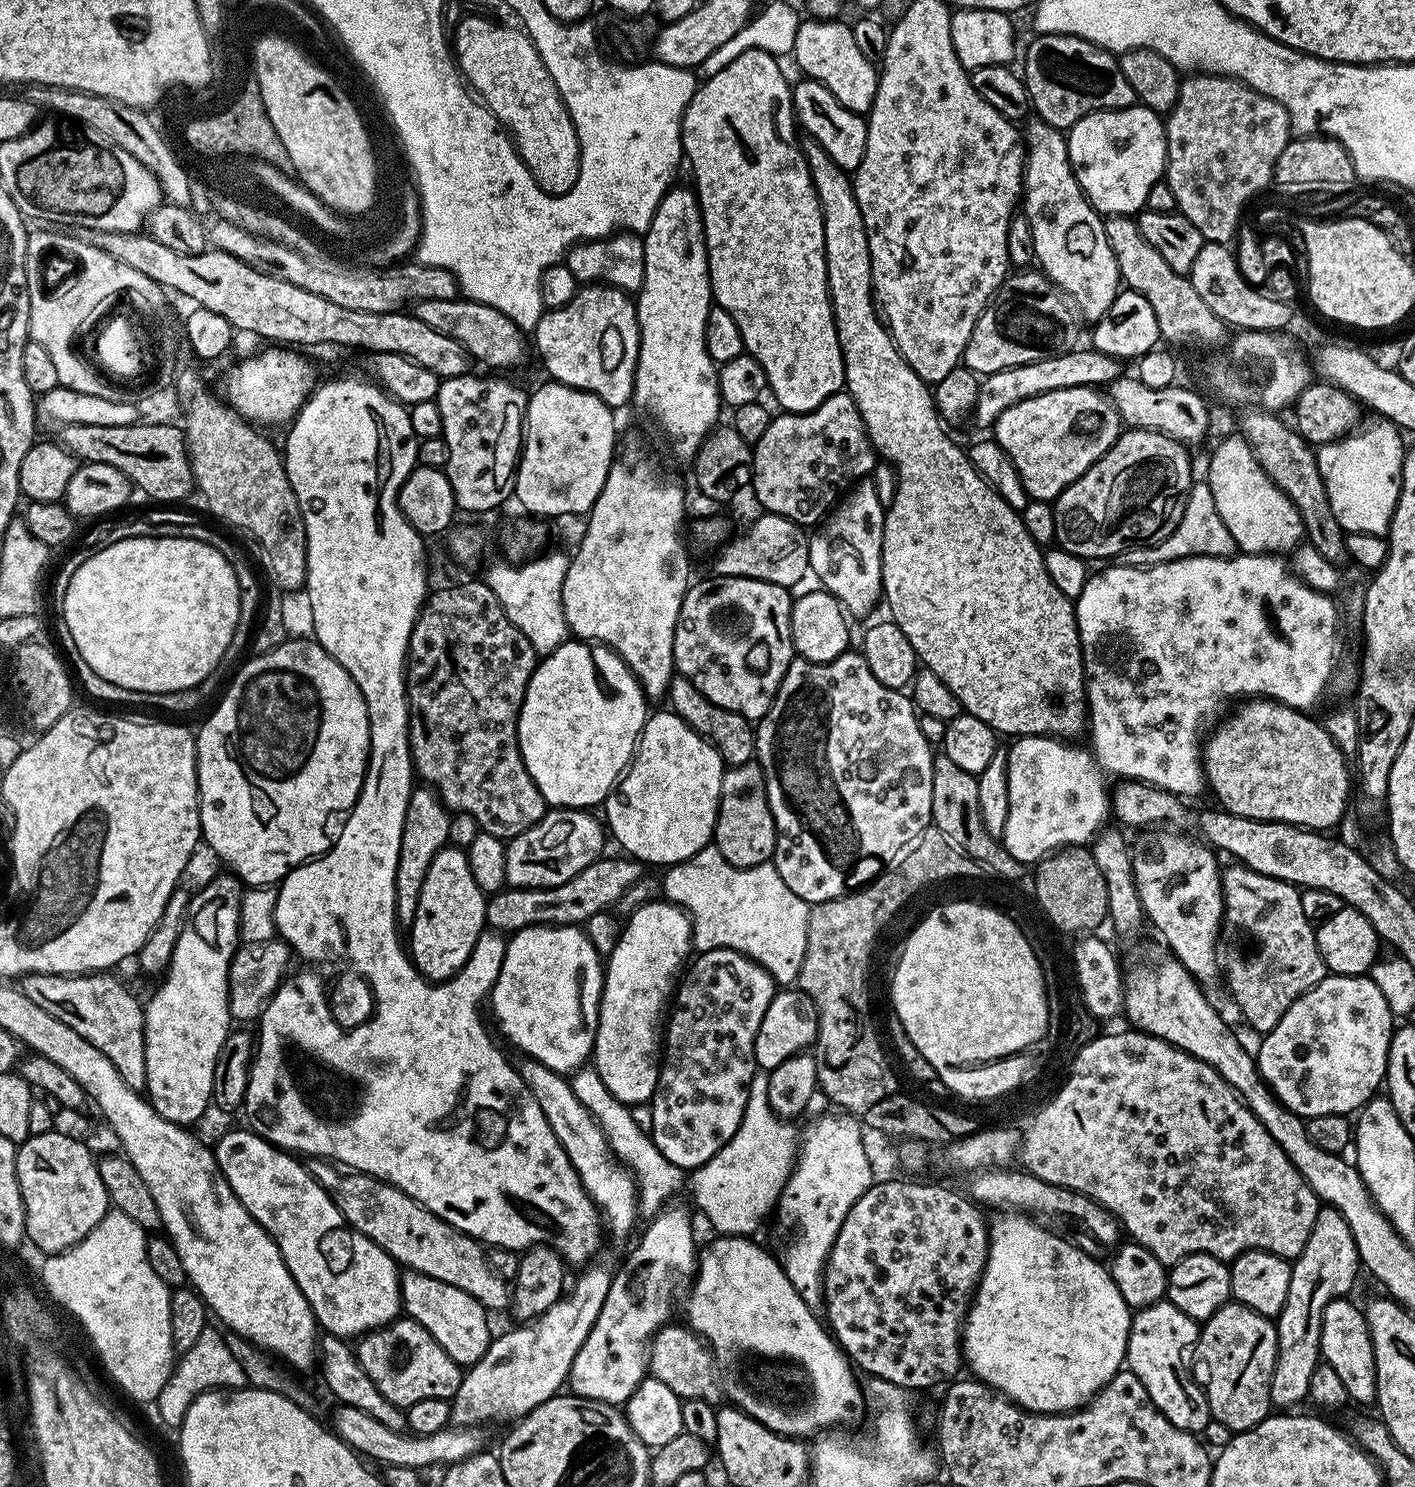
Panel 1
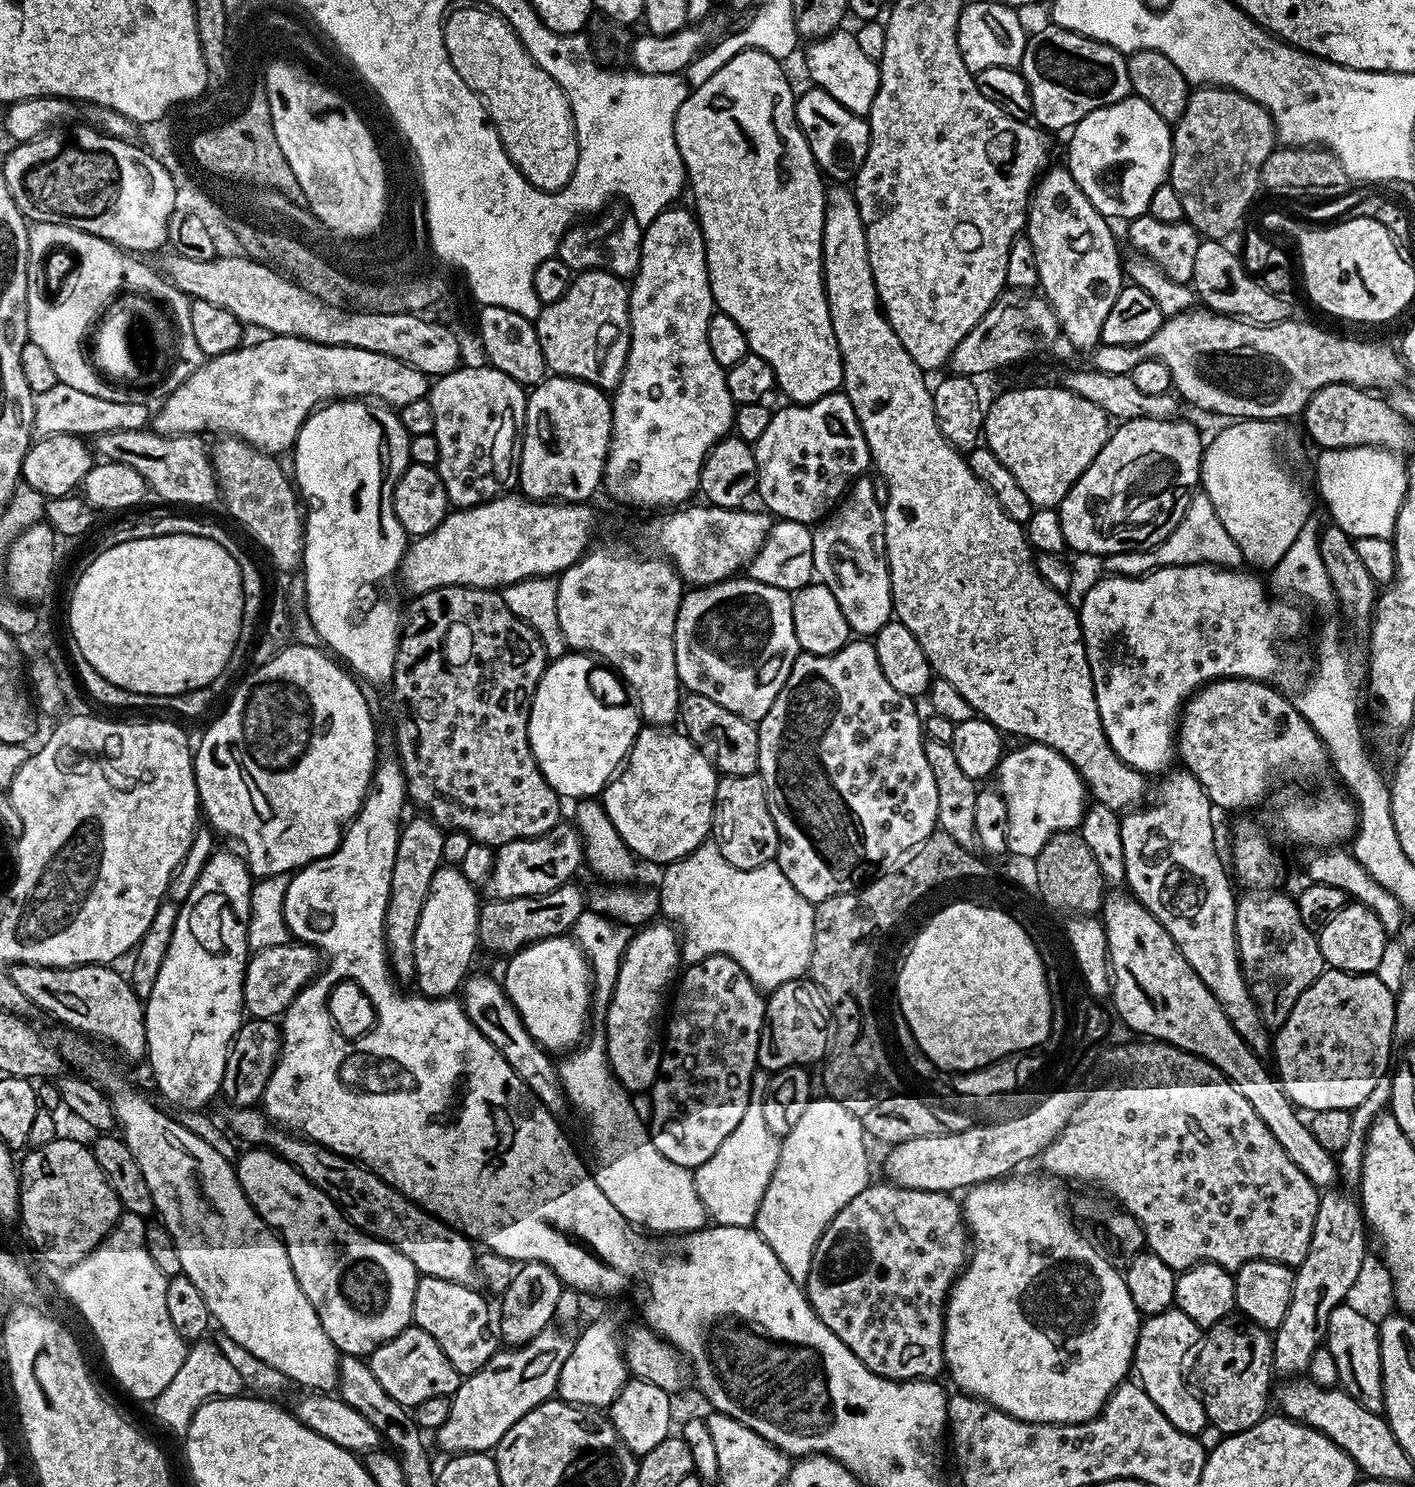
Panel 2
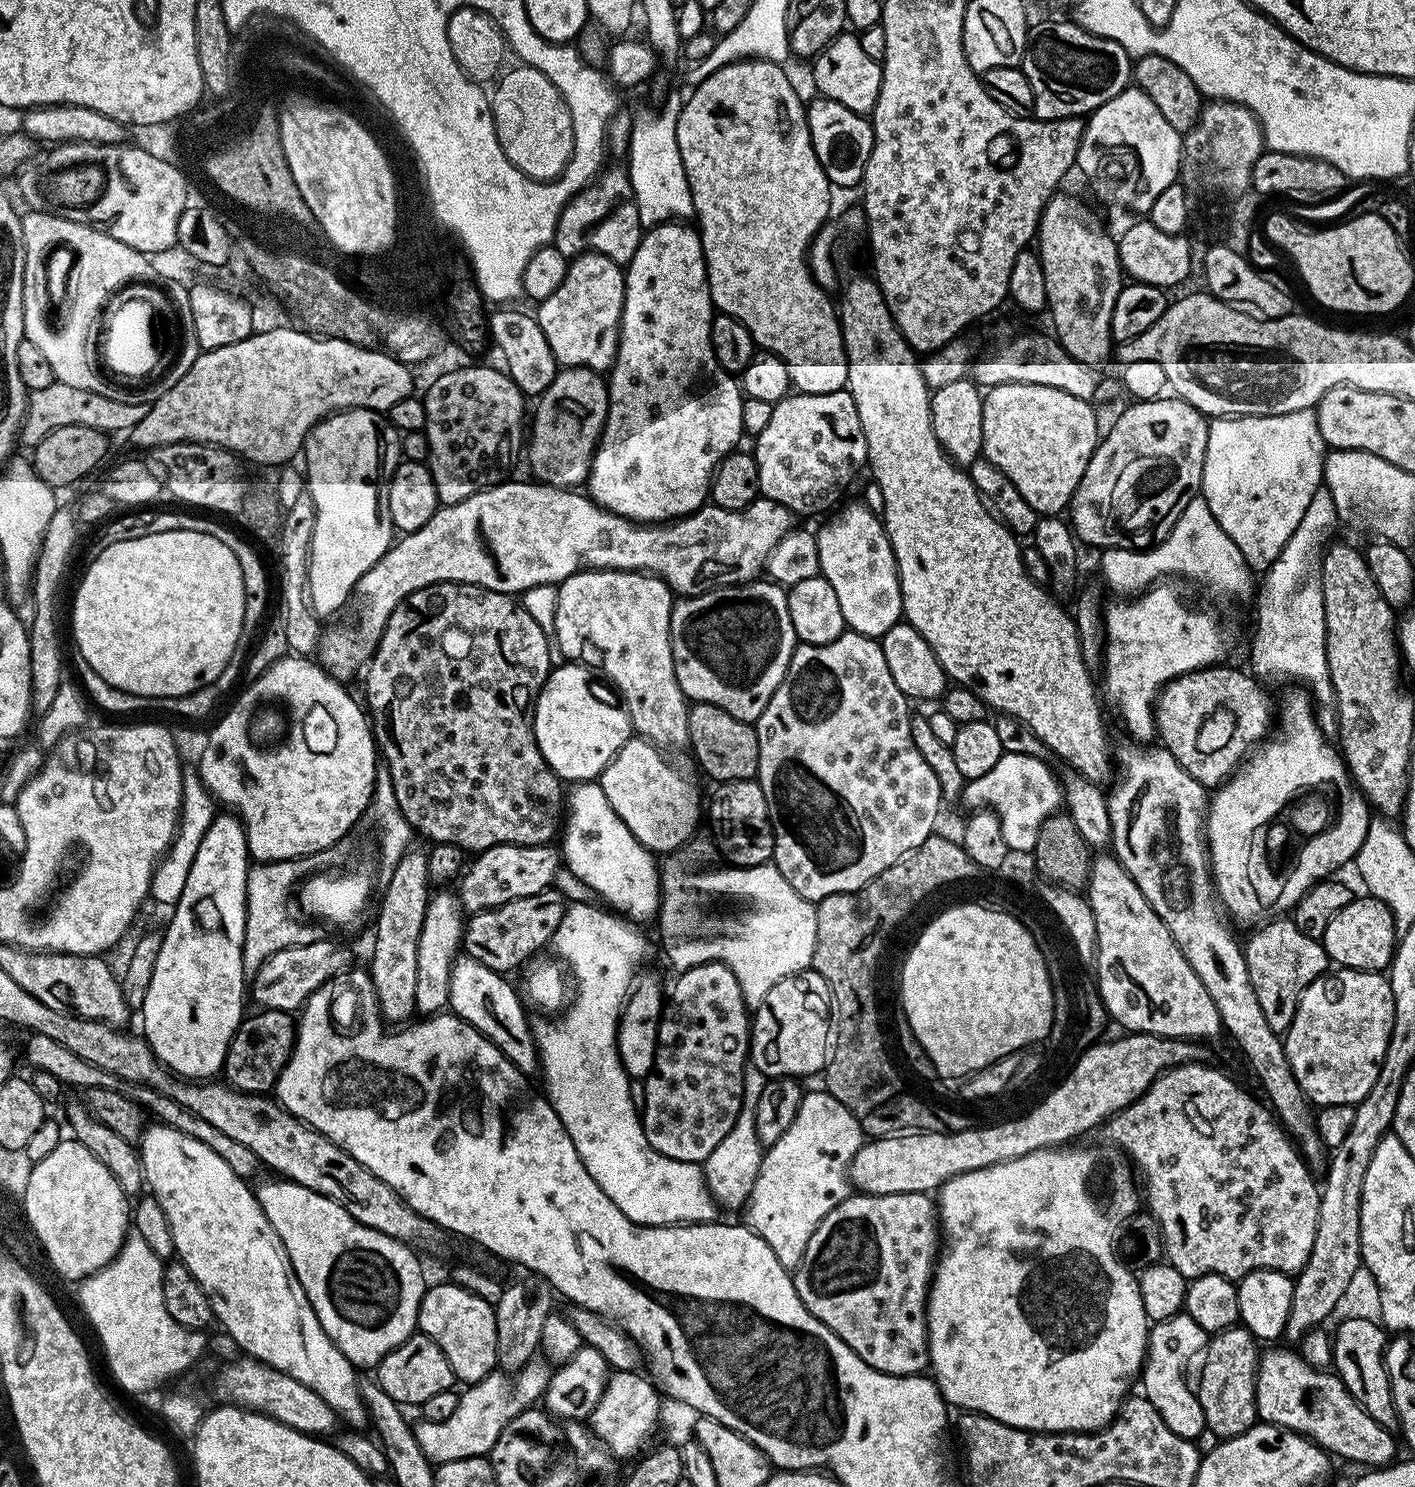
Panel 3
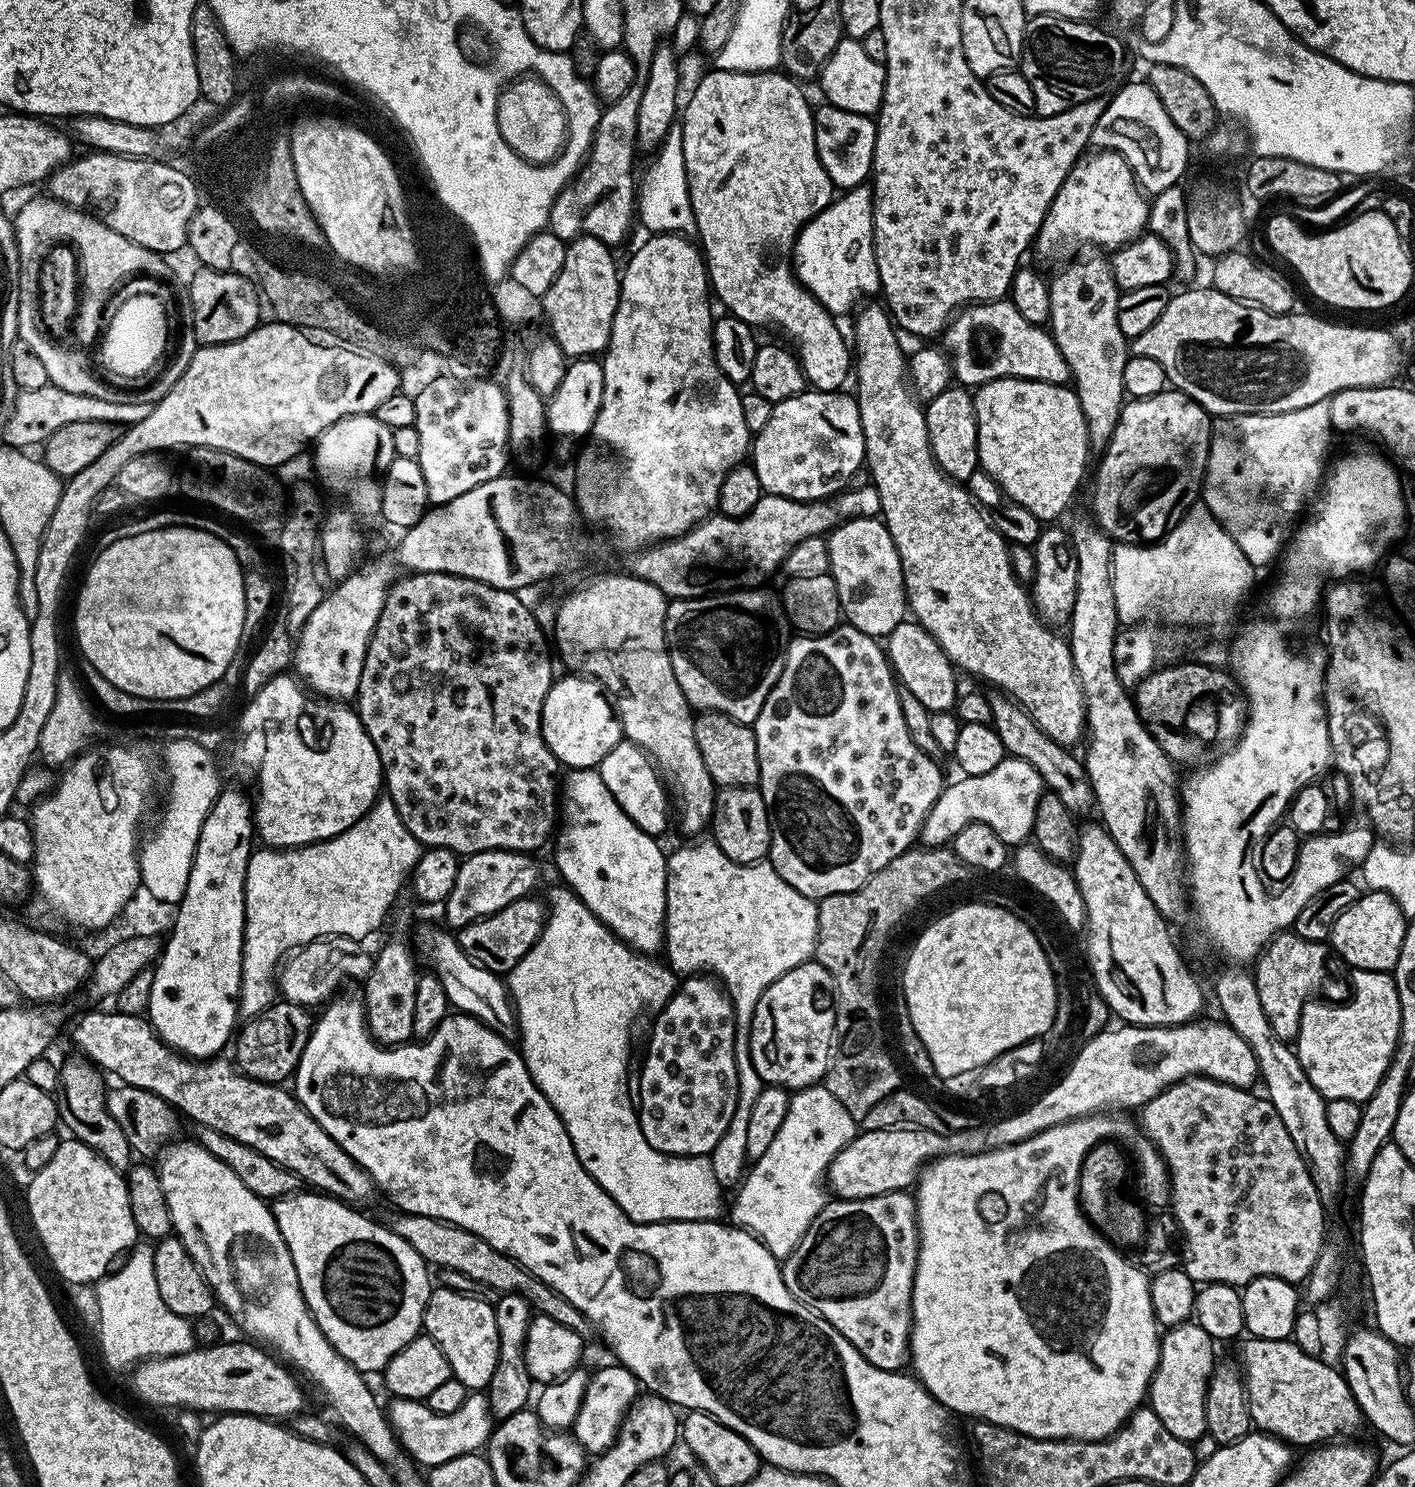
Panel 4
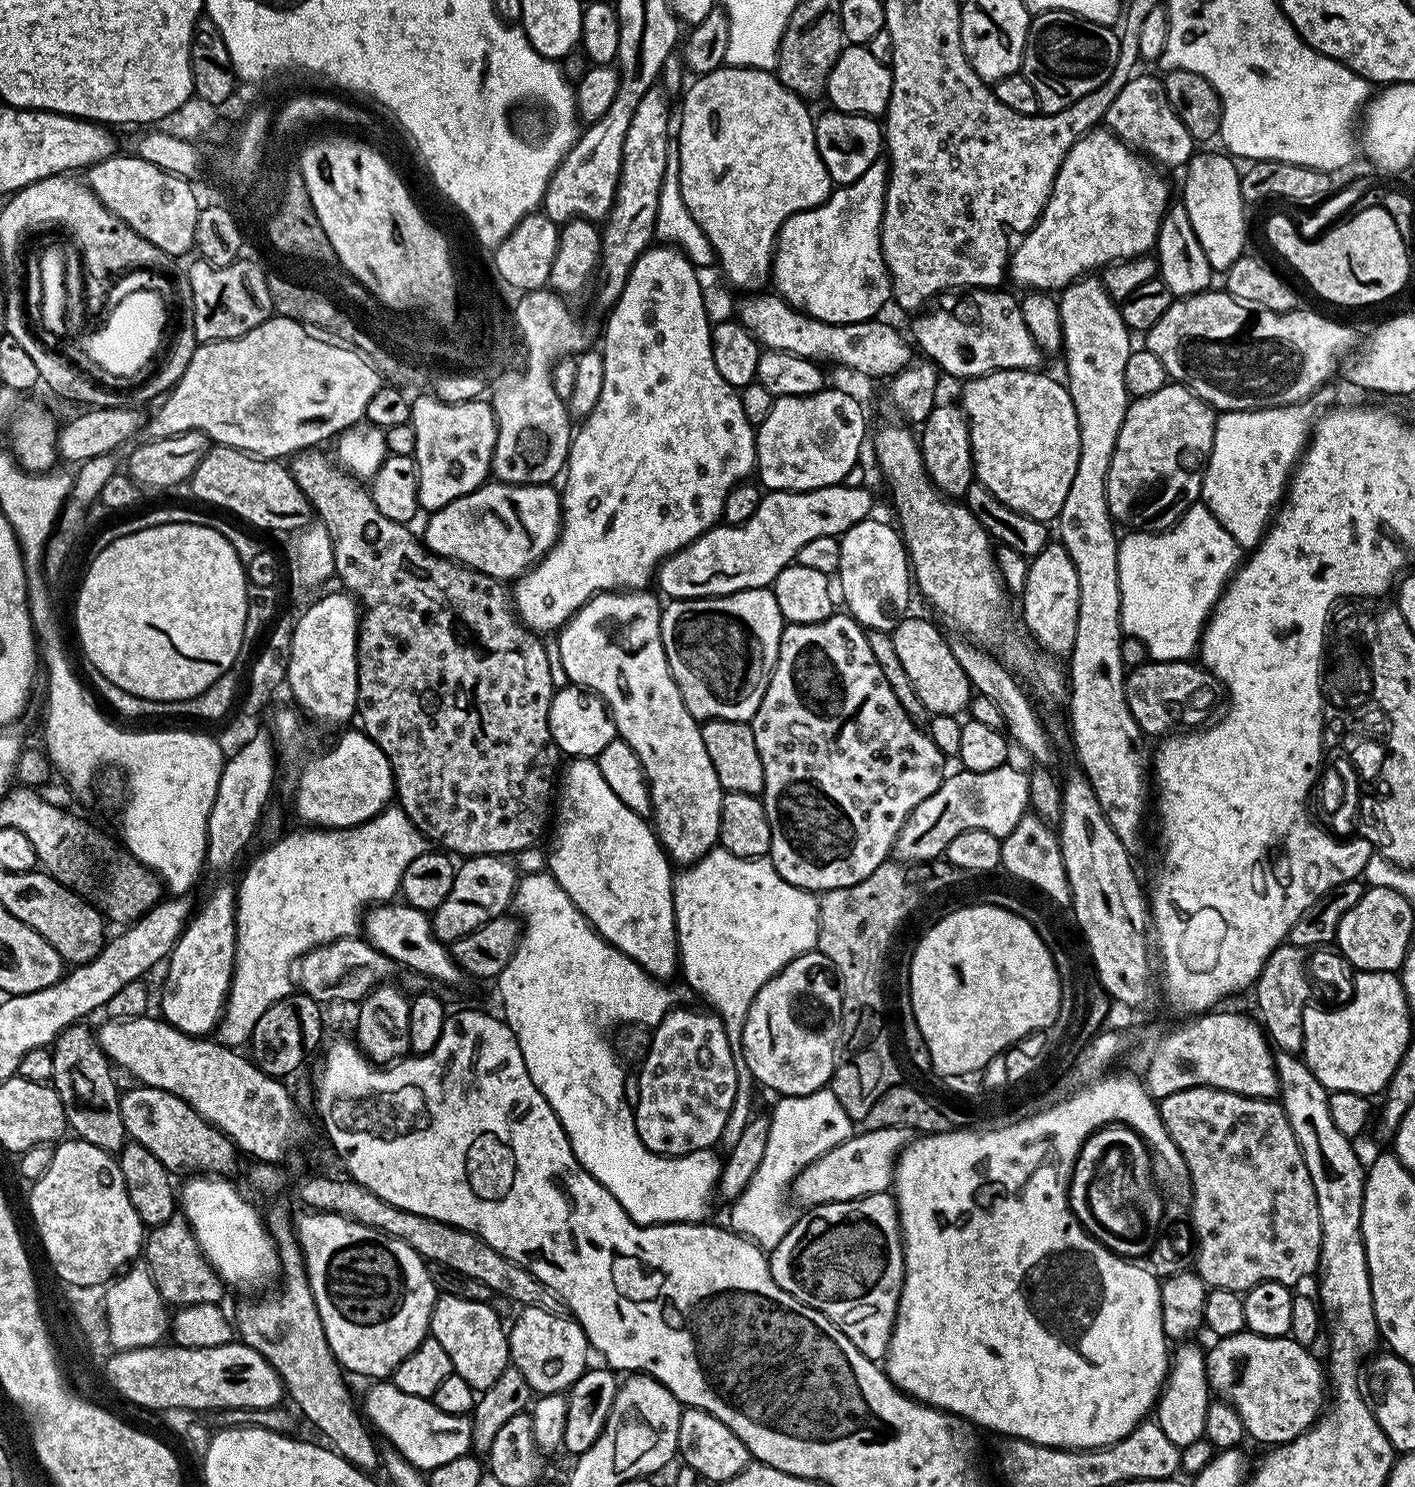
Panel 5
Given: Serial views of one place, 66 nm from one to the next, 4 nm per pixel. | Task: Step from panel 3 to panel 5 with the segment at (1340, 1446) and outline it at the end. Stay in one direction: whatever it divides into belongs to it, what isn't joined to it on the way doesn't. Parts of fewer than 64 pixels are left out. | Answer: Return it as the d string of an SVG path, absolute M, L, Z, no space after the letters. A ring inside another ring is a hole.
M1247 1330L1234 1334L1233 1336L1226 1336L1215 1341L1216 1345L1211 1349L1210 1347L1206 1352L1206 1359L1208 1362L1208 1383L1210 1385L1211 1391L1216 1392L1221 1401L1227 1402L1234 1406L1234 1410L1238 1410L1238 1414L1242 1418L1244 1423L1245 1433L1249 1437L1252 1436L1260 1444L1268 1444L1264 1446L1275 1446L1278 1444L1288 1444L1294 1438L1298 1438L1301 1434L1305 1432L1307 1428L1311 1428L1317 1420L1320 1419L1322 1413L1326 1408L1326 1372L1322 1367L1321 1361L1312 1356L1311 1352L1307 1347L1299 1344L1294 1339L1288 1336L1259 1336L1253 1332Z

